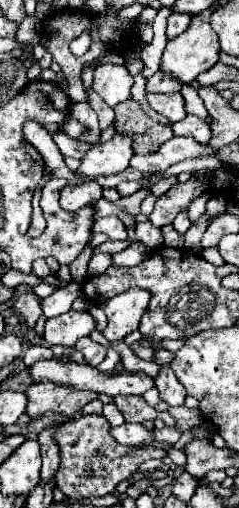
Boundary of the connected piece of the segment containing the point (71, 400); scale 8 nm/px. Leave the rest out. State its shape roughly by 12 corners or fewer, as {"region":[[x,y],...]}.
{"region":[[57,383],[27,389],[27,415],[71,417],[97,397]]}

